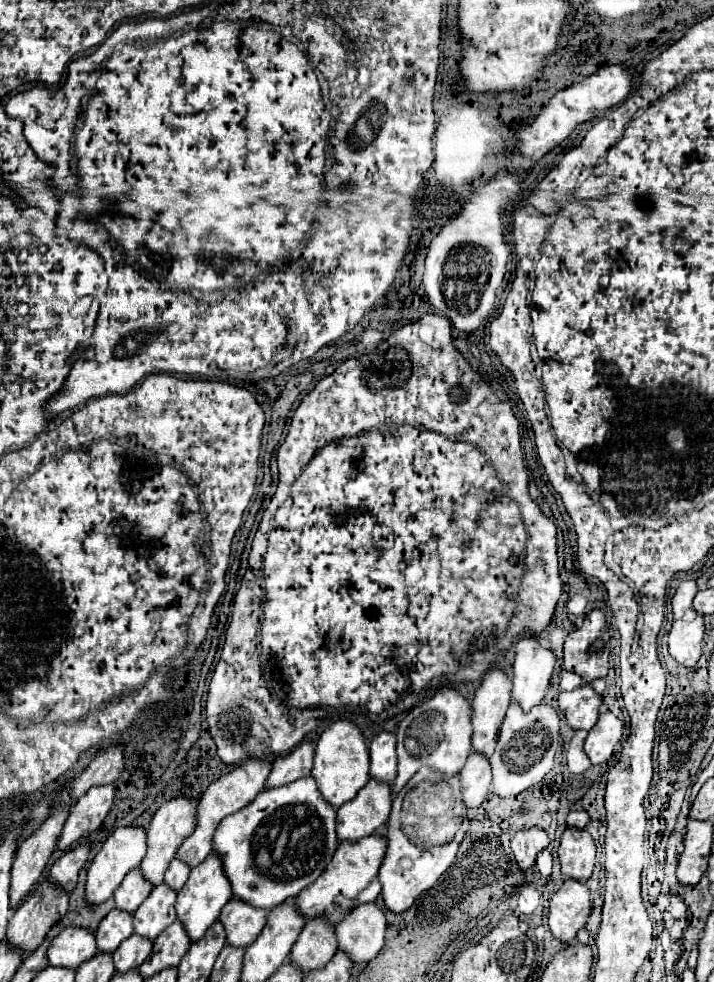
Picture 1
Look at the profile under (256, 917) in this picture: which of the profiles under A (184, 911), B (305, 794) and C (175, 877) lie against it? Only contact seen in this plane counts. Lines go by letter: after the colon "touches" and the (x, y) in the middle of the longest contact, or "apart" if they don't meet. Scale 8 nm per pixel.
A: touches (224, 906)
B: touches (250, 904)
C: apart

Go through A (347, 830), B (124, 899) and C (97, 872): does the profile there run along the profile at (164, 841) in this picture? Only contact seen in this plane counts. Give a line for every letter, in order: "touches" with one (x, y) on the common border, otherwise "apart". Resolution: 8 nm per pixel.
A: apart
B: touches (144, 877)
C: touches (146, 846)

